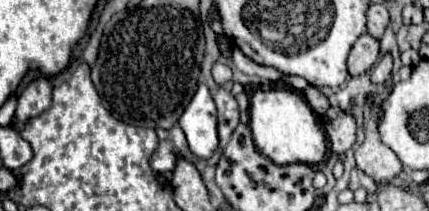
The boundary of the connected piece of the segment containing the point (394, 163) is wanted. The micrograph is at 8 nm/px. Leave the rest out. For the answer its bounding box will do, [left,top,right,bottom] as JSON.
[354,98,402,182]

